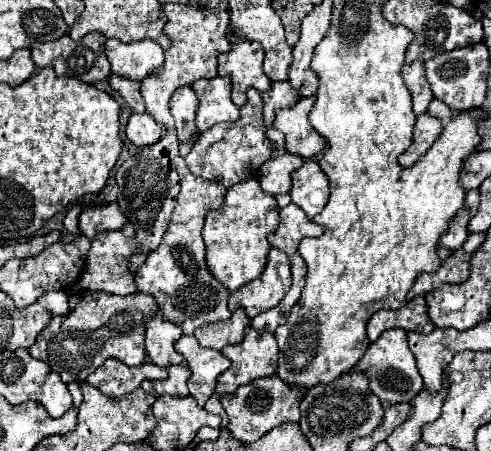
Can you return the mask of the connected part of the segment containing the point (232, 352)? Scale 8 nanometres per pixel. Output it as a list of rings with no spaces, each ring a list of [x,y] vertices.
[[[247,326],[245,328],[245,338],[241,344],[235,344],[235,346],[227,346],[221,350],[229,360],[231,360],[231,368],[227,372],[223,372],[217,380],[217,390],[215,390],[215,396],[209,398],[209,402],[205,404],[205,410],[209,414],[217,414],[222,419],[221,426],[226,427],[229,423],[229,418],[223,409],[221,402],[221,396],[225,394],[233,394],[239,386],[243,384],[249,384],[257,378],[263,378],[263,376],[271,376],[275,374],[277,370],[277,340],[271,332],[259,332],[255,330],[253,326]]]

